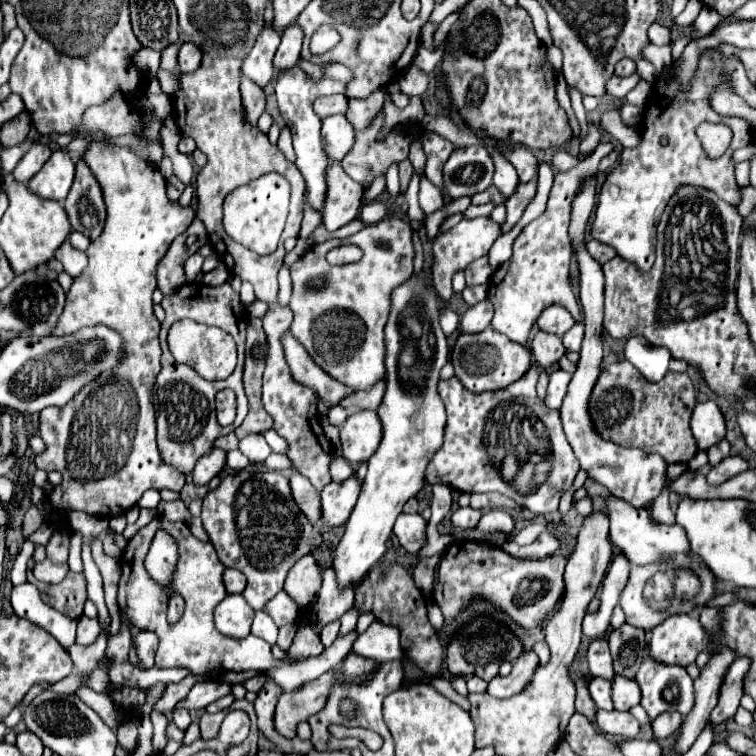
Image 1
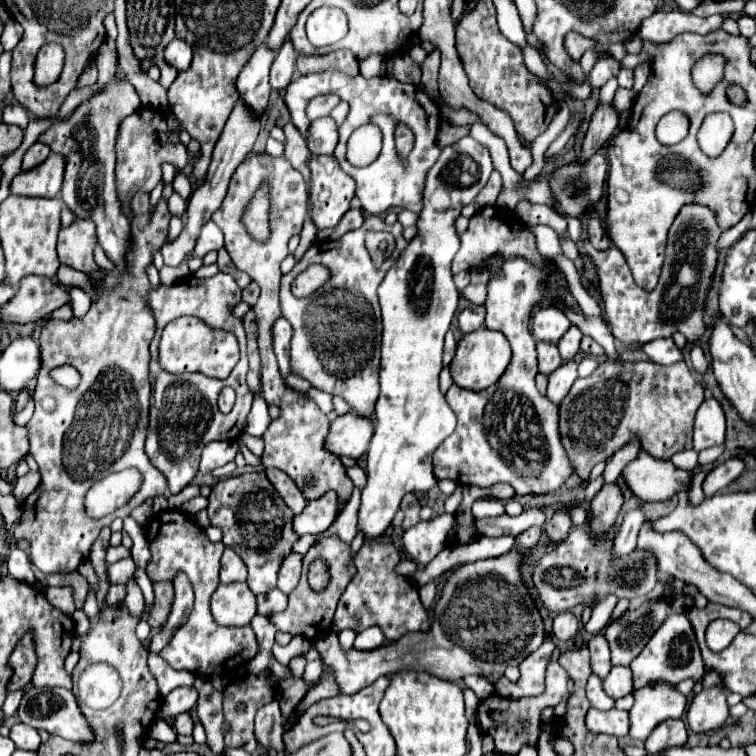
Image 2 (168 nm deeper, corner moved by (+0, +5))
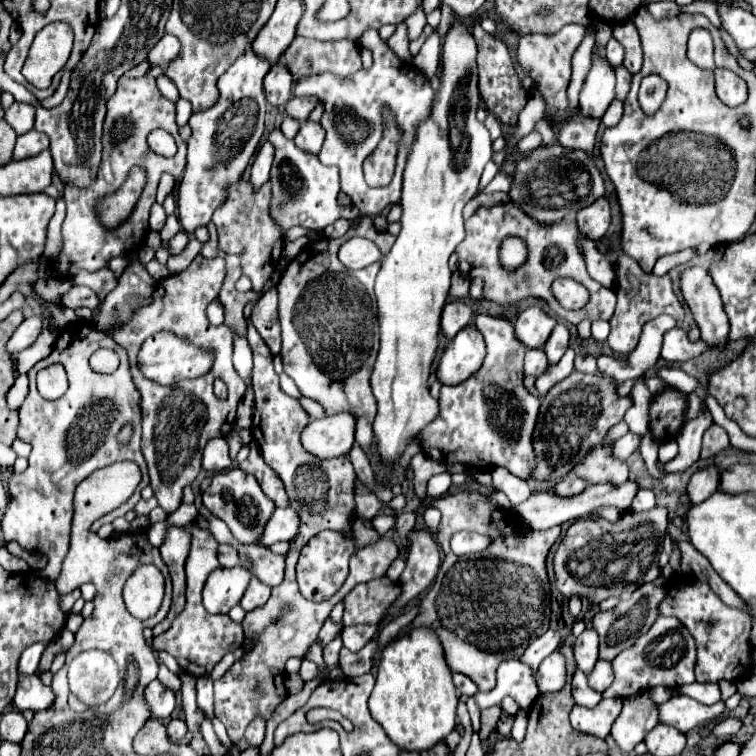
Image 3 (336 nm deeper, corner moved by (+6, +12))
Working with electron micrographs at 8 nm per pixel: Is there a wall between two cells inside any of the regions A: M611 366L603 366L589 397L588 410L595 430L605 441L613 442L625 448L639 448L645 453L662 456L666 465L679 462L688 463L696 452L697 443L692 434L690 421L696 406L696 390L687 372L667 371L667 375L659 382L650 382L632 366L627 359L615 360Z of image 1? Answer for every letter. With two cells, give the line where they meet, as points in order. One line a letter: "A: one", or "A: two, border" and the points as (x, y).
A: one

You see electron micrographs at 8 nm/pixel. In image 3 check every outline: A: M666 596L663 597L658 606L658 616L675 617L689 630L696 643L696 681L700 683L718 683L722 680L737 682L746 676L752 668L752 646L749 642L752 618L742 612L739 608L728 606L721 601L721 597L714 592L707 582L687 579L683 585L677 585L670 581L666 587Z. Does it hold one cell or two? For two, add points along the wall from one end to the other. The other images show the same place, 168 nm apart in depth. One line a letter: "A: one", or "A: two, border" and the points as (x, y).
A: one

